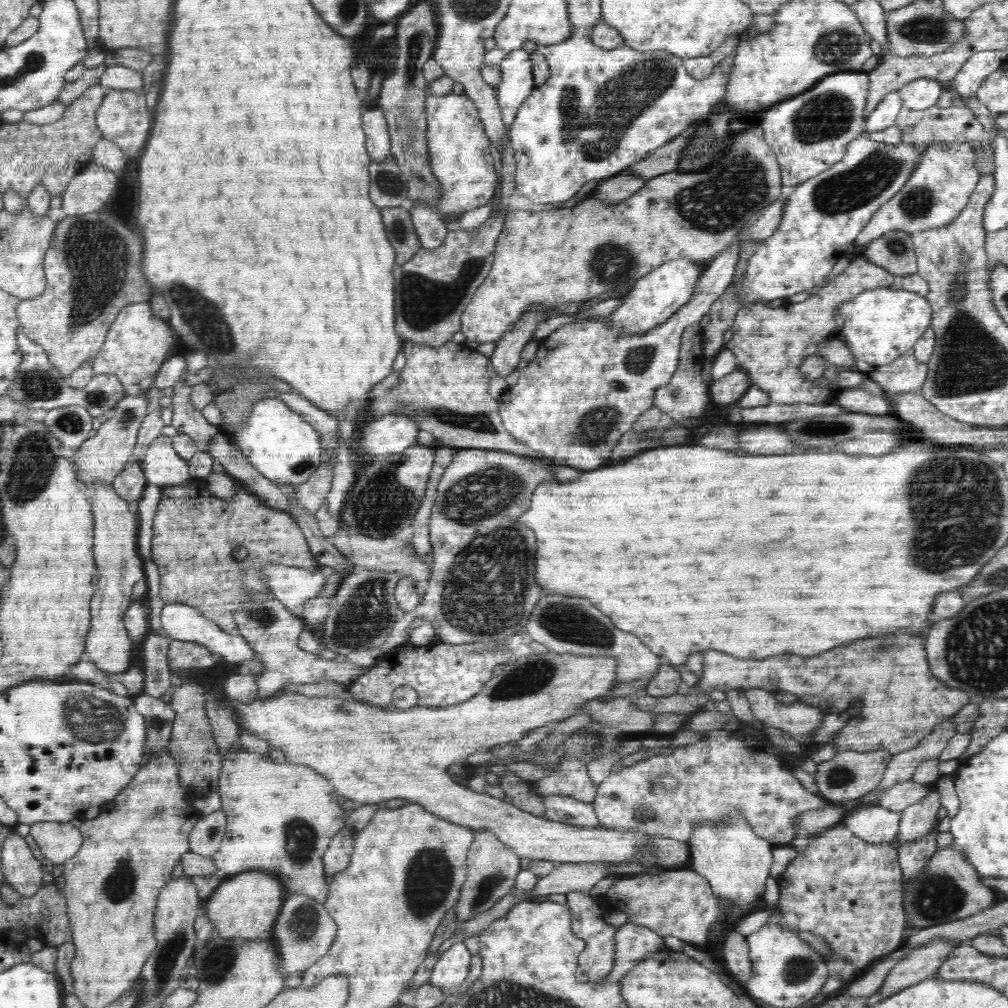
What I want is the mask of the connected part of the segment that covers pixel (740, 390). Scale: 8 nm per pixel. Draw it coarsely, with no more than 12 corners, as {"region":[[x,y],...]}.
{"region":[[740,369],[709,380],[712,405],[737,402],[751,384]]}

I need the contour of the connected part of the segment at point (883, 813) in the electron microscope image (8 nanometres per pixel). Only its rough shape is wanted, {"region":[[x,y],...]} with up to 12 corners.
{"region":[[857,806],[842,824],[868,845],[892,845],[901,811]]}

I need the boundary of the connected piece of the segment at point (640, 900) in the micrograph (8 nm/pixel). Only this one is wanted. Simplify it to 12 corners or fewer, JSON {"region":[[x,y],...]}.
{"region":[[694,869],[620,877],[627,922],[705,944],[726,903]]}

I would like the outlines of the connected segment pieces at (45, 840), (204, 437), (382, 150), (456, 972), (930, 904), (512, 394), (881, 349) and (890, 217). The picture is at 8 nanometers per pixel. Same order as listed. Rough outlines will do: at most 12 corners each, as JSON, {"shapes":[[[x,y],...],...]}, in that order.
{"shapes":[[[37,822],[30,835],[55,864],[76,857],[83,844],[70,822]],[[186,374],[171,389],[171,425],[199,451],[222,430],[192,405]],[[377,106],[362,114],[372,162],[392,159],[388,123]],[[463,942],[440,955],[428,982],[456,990],[472,954]],[[954,845],[908,880],[912,928],[974,916],[994,890]],[[750,218],[692,302],[643,333],[577,320],[539,340],[498,400],[556,466],[604,466],[680,362],[682,333],[766,241]],[[865,290],[836,312],[833,338],[878,367],[930,328],[926,297]],[[928,146],[864,226],[860,253],[888,232],[954,222],[981,148]]]}

